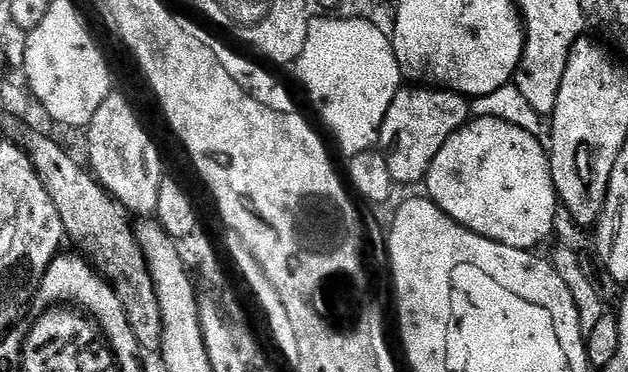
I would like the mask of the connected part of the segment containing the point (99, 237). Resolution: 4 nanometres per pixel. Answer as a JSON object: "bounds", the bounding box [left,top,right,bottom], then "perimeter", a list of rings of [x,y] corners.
{"bounds":[50,168,162,356],"perimeter":[[[83,168],[80,172],[54,172],[52,179],[53,187],[50,196],[59,214],[64,214],[61,220],[66,220],[64,228],[69,241],[74,242],[76,244],[74,246],[78,247],[83,255],[96,265],[98,272],[111,281],[111,285],[116,289],[125,305],[127,316],[129,316],[130,324],[137,336],[141,351],[148,356],[158,356],[161,352],[162,332],[160,306],[145,256],[143,252],[138,252],[140,248],[136,248],[136,244],[134,244],[137,238],[134,234],[134,226],[129,212],[120,202],[116,201],[105,187],[98,183],[87,169]]]}

